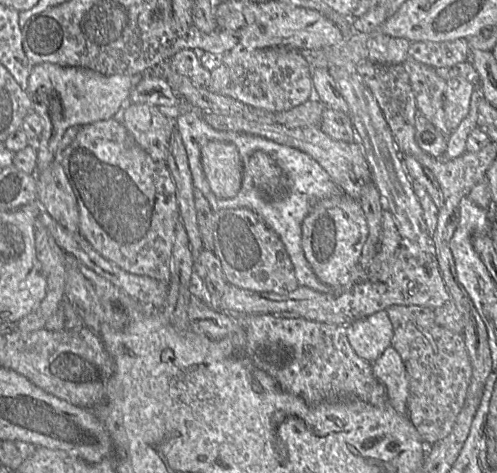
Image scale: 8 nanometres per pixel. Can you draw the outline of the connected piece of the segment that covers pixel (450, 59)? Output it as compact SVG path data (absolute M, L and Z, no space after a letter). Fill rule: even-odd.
M457 38L445 42L411 42L407 59L413 59L434 68L443 68L465 62L469 57L470 48L467 38Z

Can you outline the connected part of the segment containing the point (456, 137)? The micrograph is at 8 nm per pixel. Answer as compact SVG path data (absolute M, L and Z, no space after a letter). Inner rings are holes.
M476 85L471 97L469 112L459 126L450 133L448 146L444 155L441 156L442 158L453 159L466 153L468 135L477 127L477 112L480 96L480 85Z

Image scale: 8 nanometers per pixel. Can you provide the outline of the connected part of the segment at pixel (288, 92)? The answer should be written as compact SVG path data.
M238 45L227 52L219 67L210 71L206 88L254 108L282 112L314 98L311 71L304 54L297 49L285 46L255 49Z

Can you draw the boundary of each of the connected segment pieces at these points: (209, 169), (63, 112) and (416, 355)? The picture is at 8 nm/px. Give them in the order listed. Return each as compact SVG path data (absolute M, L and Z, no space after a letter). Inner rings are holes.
M209 141L201 148L201 163L210 191L218 199L232 198L242 188L243 161L233 143Z
M51 63L34 65L26 91L32 111L42 120L42 131L35 144L37 160L33 174L36 178L55 159L58 144L68 128L113 118L122 105L128 102L132 89L131 76L104 75L87 68L62 67Z
M393 305L385 310L393 327L391 346L400 354L409 378L407 415L427 445L450 434L461 411L472 376L464 336L436 323L434 310L418 305Z

